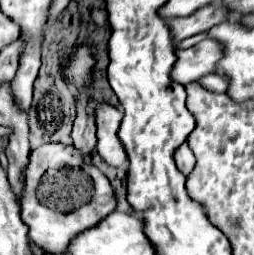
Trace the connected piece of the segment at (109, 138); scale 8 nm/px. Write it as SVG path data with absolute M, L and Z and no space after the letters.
M106 102L94 106L94 120L98 128L98 154L106 164L116 168L126 168L126 152L118 138L118 128L122 122L122 112Z

